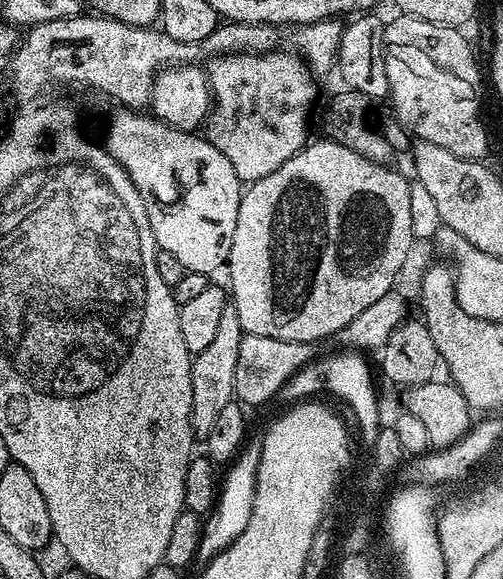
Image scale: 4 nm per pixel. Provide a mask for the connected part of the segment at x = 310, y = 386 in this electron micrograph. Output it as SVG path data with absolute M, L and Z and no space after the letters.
M340 352L344 353L330 355L320 361L314 359L308 362L283 386L280 392L281 398L284 397L288 403L296 403L313 398L310 396L324 391L336 395L350 405L359 425L358 429L363 445L368 448L368 451L375 450L382 422L380 422L380 401L372 371L361 352Z

